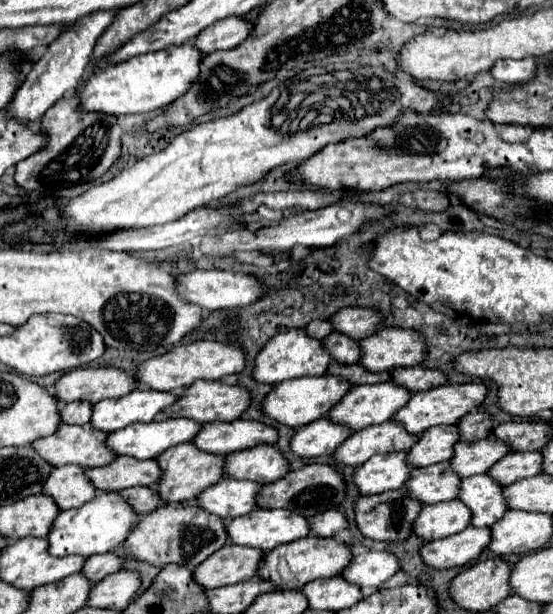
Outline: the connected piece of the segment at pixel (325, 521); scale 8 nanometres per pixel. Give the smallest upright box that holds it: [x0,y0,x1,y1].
[310,509,348,537]

